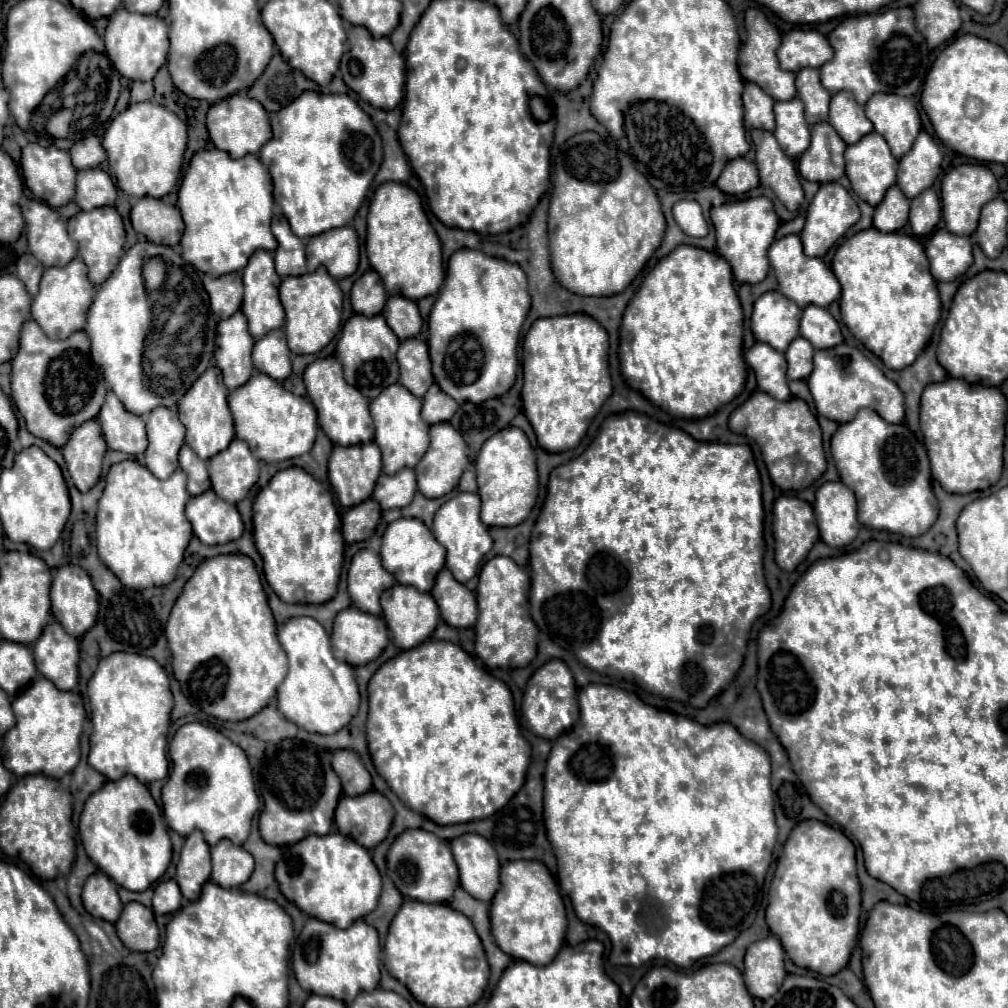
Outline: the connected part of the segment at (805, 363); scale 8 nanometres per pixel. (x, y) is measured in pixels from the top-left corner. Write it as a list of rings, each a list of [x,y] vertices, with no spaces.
[[[797,336],[793,344],[789,344],[787,352],[787,378],[789,380],[807,380],[813,372],[813,346],[803,338]]]

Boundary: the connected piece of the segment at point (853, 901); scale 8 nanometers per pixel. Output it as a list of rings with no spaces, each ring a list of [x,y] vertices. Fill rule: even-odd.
[[[805,820],[793,828],[785,842],[783,854],[779,856],[777,870],[769,890],[767,926],[779,936],[789,958],[801,966],[823,976],[833,976],[843,970],[855,948],[859,934],[861,914],[861,886],[855,866],[855,844],[841,832],[819,820]]]

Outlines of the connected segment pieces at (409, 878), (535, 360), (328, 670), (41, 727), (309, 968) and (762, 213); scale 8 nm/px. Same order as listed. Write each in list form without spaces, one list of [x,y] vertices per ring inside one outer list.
[[[421,828],[405,830],[401,836],[397,836],[387,854],[387,876],[395,882],[403,896],[431,904],[447,904],[459,886],[459,870],[449,842]]]
[[[569,314],[569,316],[553,316],[539,318],[533,322],[531,330],[523,340],[523,410],[529,418],[537,442],[547,452],[565,452],[575,448],[585,436],[591,420],[603,406],[603,402],[611,396],[611,376],[607,362],[609,338],[597,320],[587,314]]]
[[[309,616],[287,620],[279,632],[279,642],[289,660],[289,674],[277,690],[277,708],[283,716],[307,732],[335,734],[351,722],[359,708],[359,690],[353,666],[335,660],[325,628]]]
[[[39,676],[21,696],[13,700],[17,724],[3,738],[5,766],[17,774],[47,774],[61,778],[79,762],[79,738],[85,722],[83,698],[79,692],[61,692],[51,680]]]
[[[309,918],[293,946],[293,972],[303,990],[311,994],[331,996],[351,1004],[361,990],[373,990],[381,980],[381,946],[373,926],[357,920],[347,930]]]
[[[765,196],[749,198],[741,202],[729,202],[711,210],[711,220],[717,232],[717,252],[731,264],[733,276],[737,282],[757,284],[765,280],[769,270],[767,250],[775,240],[775,232],[779,228],[779,216],[773,210],[771,200]]]

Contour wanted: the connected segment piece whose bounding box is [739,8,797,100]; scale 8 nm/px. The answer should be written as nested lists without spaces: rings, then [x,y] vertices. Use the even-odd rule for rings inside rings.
[[[749,8],[745,12],[745,28],[747,28],[747,42],[743,44],[739,52],[739,72],[745,80],[755,82],[763,92],[773,96],[773,100],[791,100],[795,98],[795,72],[787,72],[779,68],[777,62],[777,48],[781,44],[781,34],[779,30],[769,24],[765,14],[759,8]],[[777,36],[777,42],[775,42]]]

